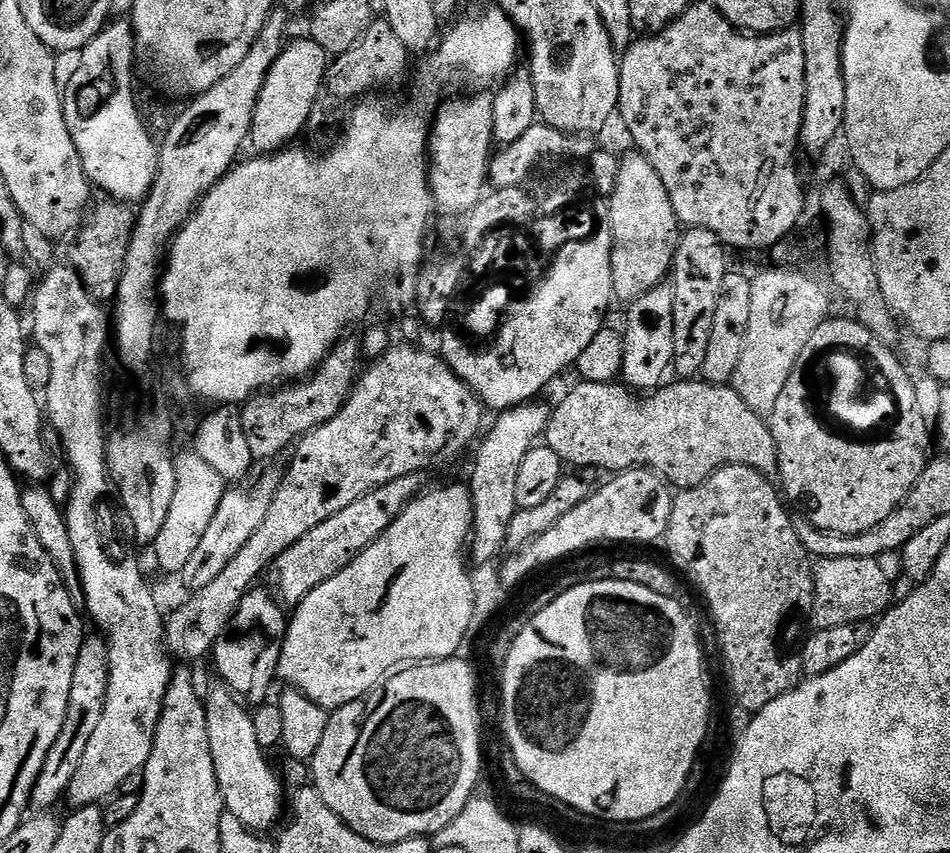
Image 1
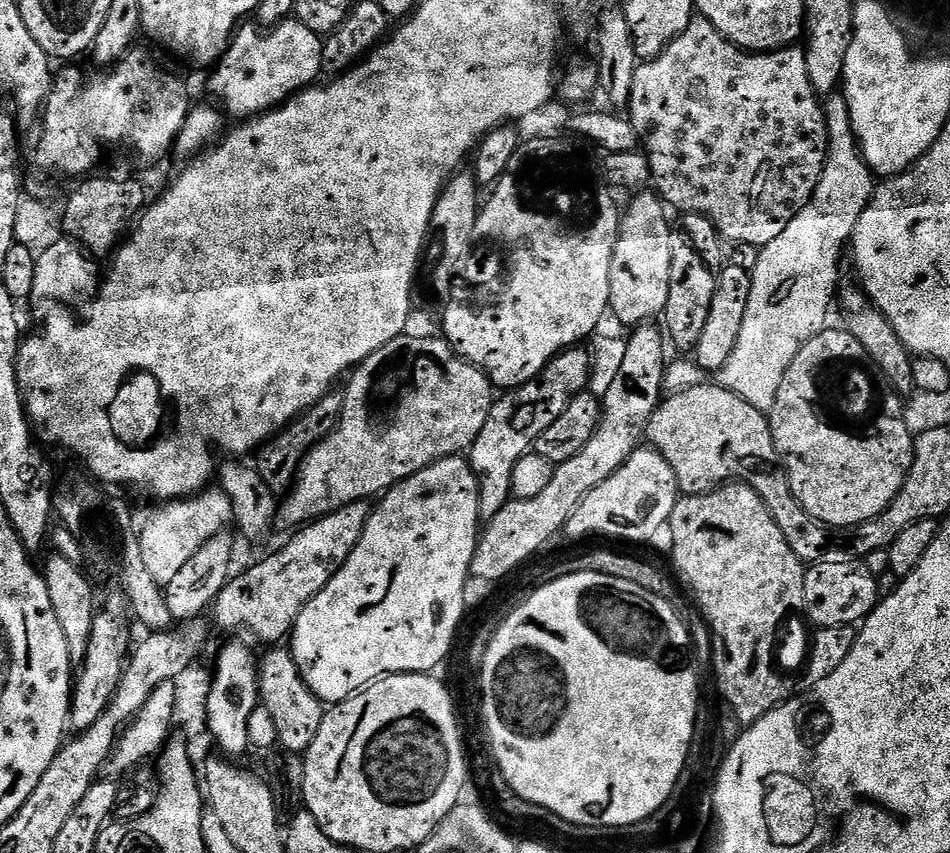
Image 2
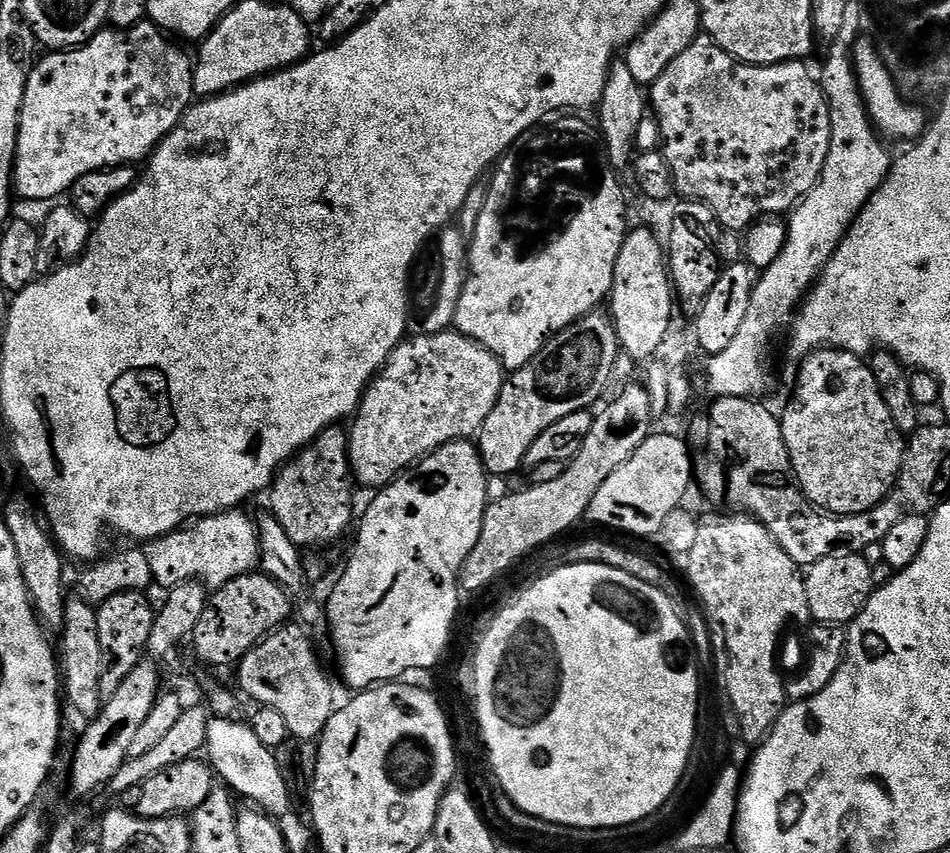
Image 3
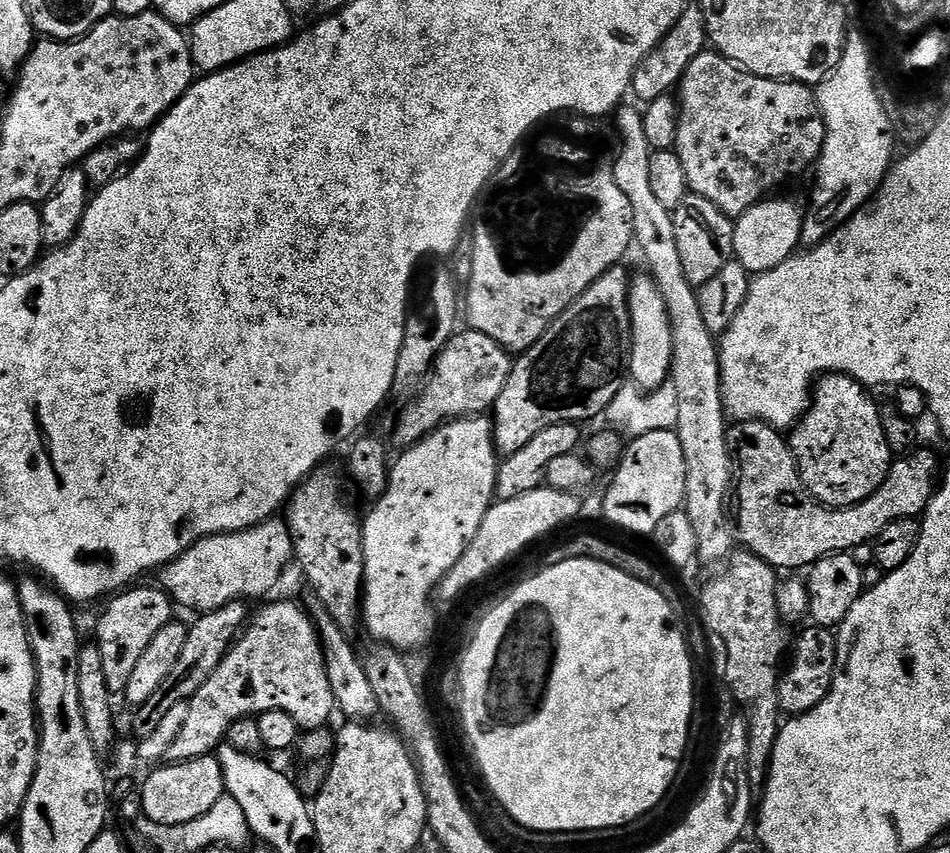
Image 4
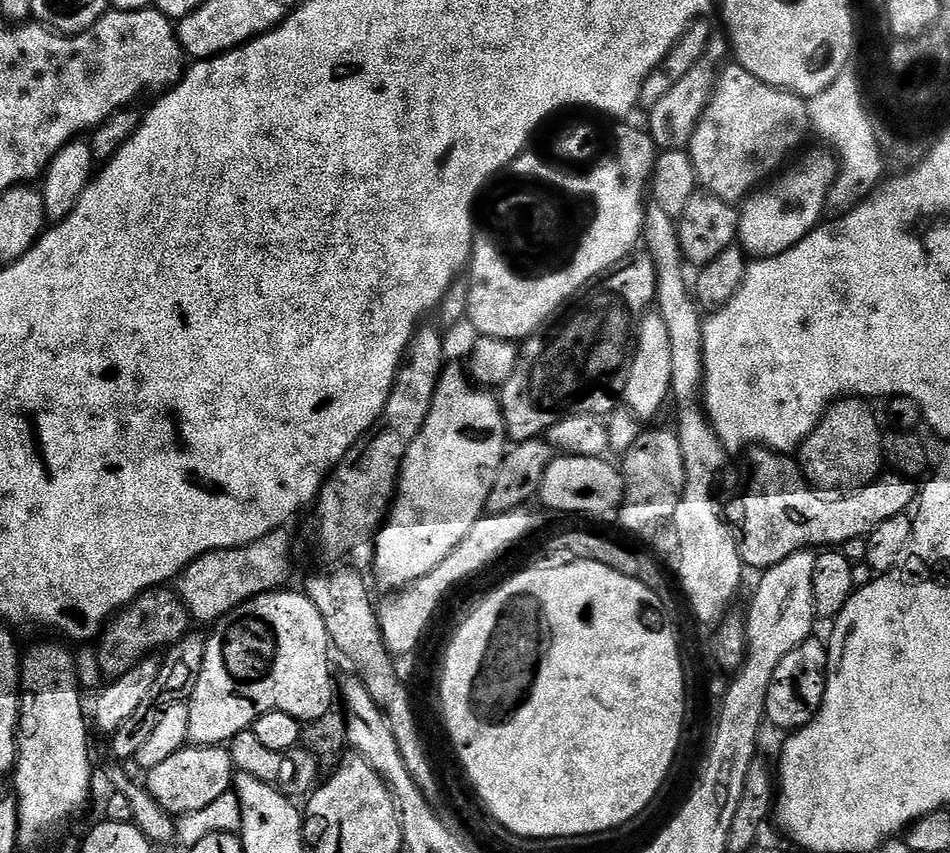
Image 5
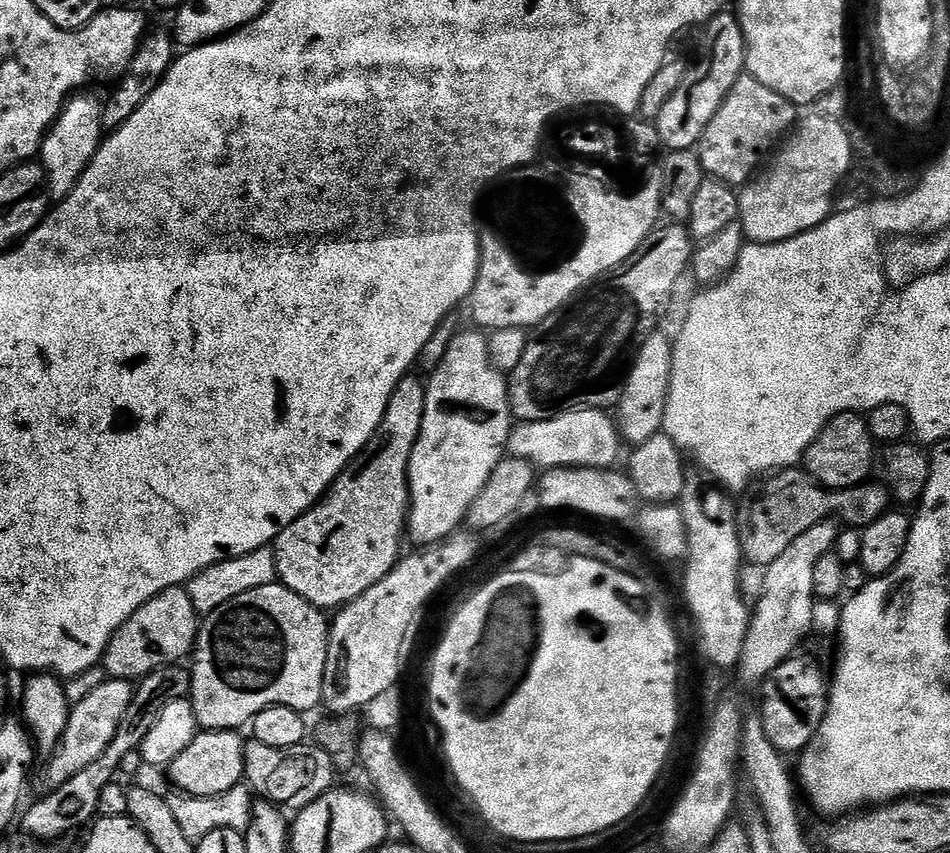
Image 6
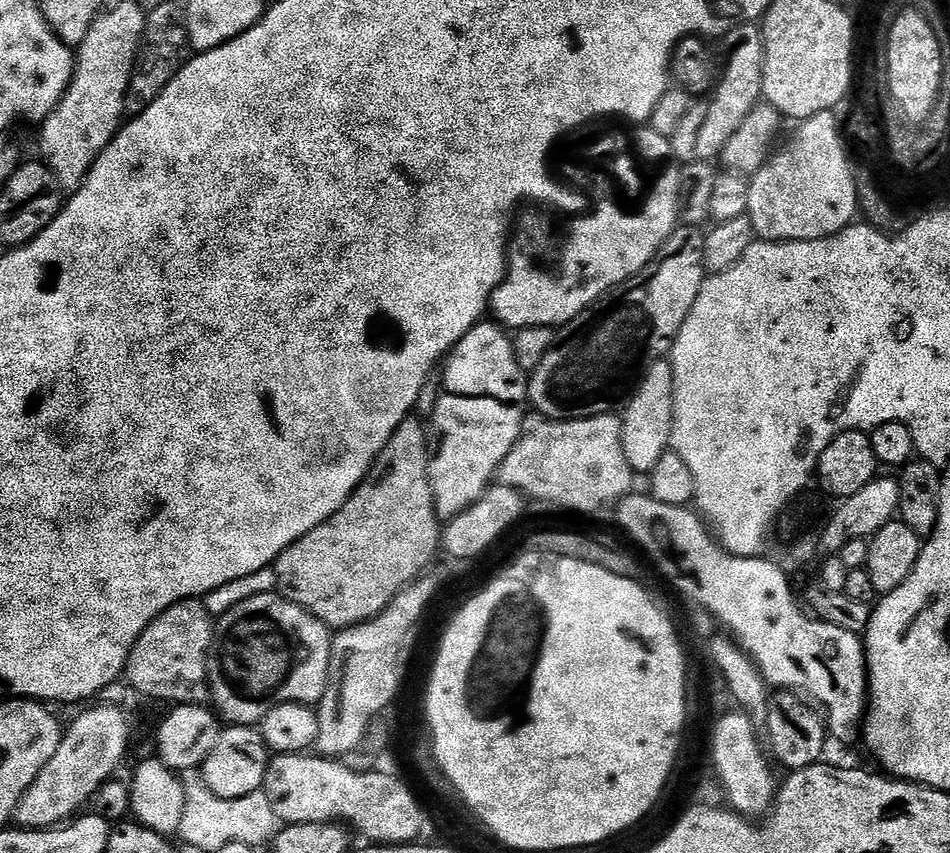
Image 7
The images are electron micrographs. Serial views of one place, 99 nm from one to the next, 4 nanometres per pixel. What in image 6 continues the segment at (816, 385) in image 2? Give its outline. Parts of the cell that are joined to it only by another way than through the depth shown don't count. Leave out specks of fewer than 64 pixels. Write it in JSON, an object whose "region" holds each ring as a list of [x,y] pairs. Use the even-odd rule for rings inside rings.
{"region":[[[863,415],[835,416],[807,450],[807,475],[829,490],[857,487],[871,477],[868,475],[872,472],[872,447],[872,431],[868,429],[867,419]]]}

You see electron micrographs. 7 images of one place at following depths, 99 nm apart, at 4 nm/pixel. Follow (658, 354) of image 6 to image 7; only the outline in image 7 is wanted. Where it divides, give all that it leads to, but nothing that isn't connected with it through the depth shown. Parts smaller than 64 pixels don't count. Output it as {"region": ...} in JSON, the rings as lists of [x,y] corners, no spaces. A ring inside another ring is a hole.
{"region":[[[667,359],[656,360],[644,372],[644,377],[640,380],[640,385],[636,388],[636,393],[632,397],[627,397],[628,405],[620,416],[620,429],[622,430],[622,450],[628,459],[628,465],[633,473],[651,473],[652,468],[662,458],[664,452],[669,451],[672,439],[672,365]]]}

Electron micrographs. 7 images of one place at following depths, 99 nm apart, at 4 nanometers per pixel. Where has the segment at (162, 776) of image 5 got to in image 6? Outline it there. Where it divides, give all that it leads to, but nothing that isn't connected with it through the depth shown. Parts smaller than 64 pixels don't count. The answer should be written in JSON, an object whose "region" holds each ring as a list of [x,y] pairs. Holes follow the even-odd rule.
{"region":[[[197,731],[194,742],[174,758],[174,762],[168,765],[166,775],[172,779],[173,789],[179,790],[187,796],[194,796],[198,799],[210,799],[215,796],[224,796],[228,791],[234,790],[244,780],[244,746],[245,737],[240,737],[239,731],[231,732],[206,732]]]}

